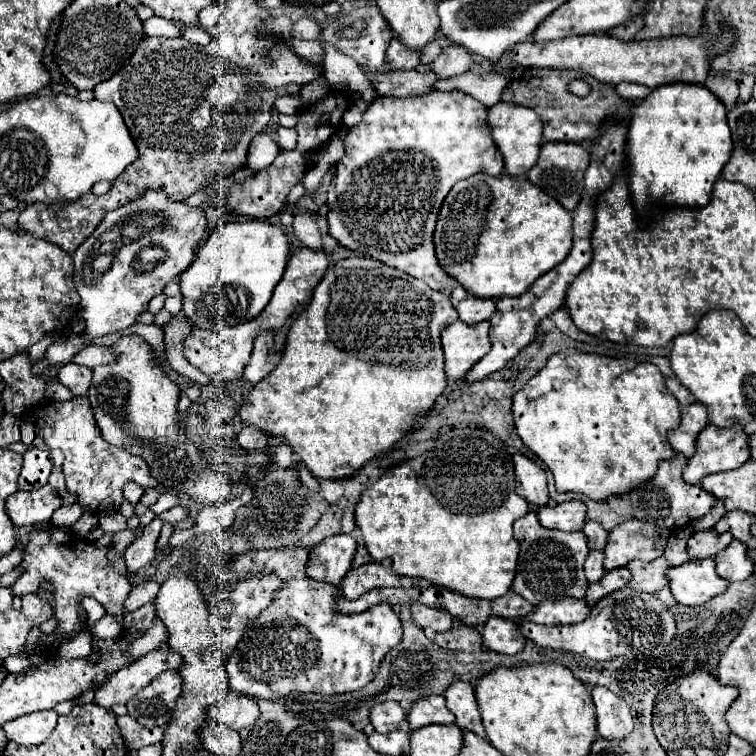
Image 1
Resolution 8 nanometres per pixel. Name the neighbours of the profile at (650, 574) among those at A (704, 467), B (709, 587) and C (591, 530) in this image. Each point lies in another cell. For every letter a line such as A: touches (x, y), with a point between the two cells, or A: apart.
A: apart
B: touches (666, 575)
C: apart

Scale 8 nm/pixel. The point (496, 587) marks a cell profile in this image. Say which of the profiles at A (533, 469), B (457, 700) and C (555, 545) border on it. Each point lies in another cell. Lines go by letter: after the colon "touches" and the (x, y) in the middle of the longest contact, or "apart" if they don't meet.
A: touches (515, 484)
B: apart
C: touches (519, 545)

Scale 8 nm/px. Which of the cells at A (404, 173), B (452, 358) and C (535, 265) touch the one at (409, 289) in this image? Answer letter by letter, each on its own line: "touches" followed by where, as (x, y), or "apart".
A: touches (403, 272)
B: touches (443, 354)
C: apart

